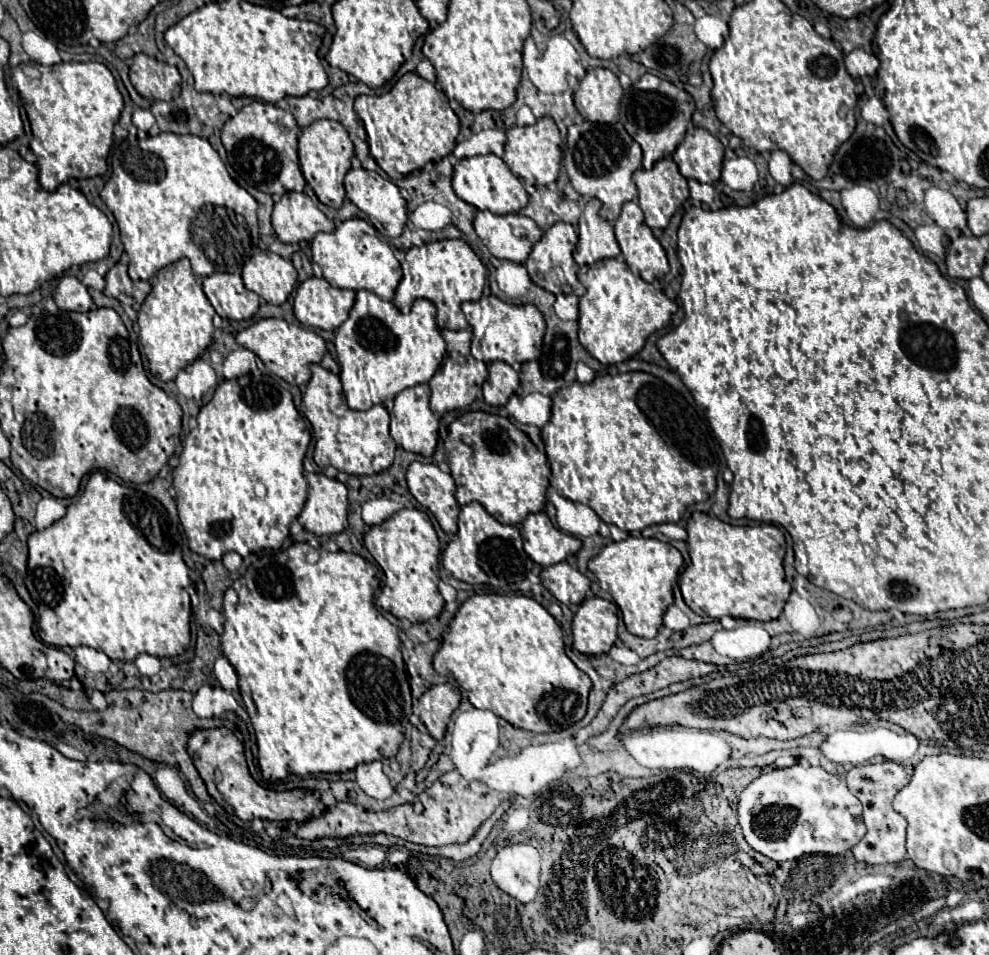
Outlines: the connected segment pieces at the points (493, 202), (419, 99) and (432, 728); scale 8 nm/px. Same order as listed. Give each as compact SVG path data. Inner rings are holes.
M485 154L485 156L473 156L473 158L459 160L455 164L453 190L467 204L471 204L479 210L491 210L491 212L497 212L497 214L521 212L529 202L529 194L523 188L523 184L519 182L519 178L515 174L511 174L507 164L495 154Z
M409 72L387 94L371 98L360 95L355 99L354 110L363 121L370 155L389 178L401 178L427 162L437 162L455 148L460 120L450 105L441 101L440 93L431 82Z
M435 684L419 698L419 718L435 740L443 740L451 714L459 708L461 692L451 684Z

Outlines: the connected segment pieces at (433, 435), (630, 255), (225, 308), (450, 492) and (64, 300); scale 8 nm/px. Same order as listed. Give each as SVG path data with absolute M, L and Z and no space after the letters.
M417 384L413 388L405 388L403 392L397 394L395 398L395 406L391 410L391 436L393 440L403 446L407 452L415 452L415 454L423 454L423 456L431 456L435 452L437 446L437 426L439 426L439 418L435 416L435 412L429 408L429 384Z
M625 202L615 222L615 236L627 266L645 282L653 282L669 272L667 256L651 228L643 220L637 202Z
M215 272L202 282L203 291L223 319L249 320L259 310L259 296L243 286L241 274Z
M413 462L407 468L407 486L415 500L433 512L447 534L457 532L459 504L455 500L455 482L451 474L439 470L435 464Z
M63 276L59 279L53 300L61 310L87 312L91 308L91 296L75 276Z

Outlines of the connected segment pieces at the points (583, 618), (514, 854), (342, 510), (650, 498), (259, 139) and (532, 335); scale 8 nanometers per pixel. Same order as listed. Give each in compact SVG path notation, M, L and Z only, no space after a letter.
M603 598L585 600L573 616L573 648L581 654L603 654L617 640L617 604Z
M509 844L497 852L490 872L503 892L527 904L537 894L539 868L541 856L537 848L531 844Z
M317 472L305 474L305 478L309 484L309 496L301 516L297 518L299 524L317 536L331 536L343 532L347 526L347 486L335 478L327 478L325 474Z
M627 372L627 374L615 374L615 376L595 376L593 382L589 384L581 384L581 382L573 382L561 390L557 390L553 396L553 408L551 408L551 418L549 422L541 428L541 436L543 442L547 446L547 460L551 466L550 483L557 490L557 494L585 504L589 508L593 508L597 512L597 516L607 522L607 524L615 524L617 528L625 530L625 532L641 532L647 526L653 524L663 524L663 522L679 522L679 518L683 516L683 512L687 510L689 504L695 502L703 502L707 500L713 492L715 492L715 476L717 476L717 462L715 456L711 452L711 430L709 424L705 420L703 414L699 414L677 390L673 390L667 382L659 380L653 374L647 372Z
M253 102L243 106L237 116L229 118L221 132L221 142L227 150L229 164L233 170L247 182L267 194L285 194L285 192L303 192L305 178L299 168L297 158L297 134L299 126L293 120L293 114L265 102Z
M491 294L483 296L477 302L465 302L461 308L473 330L471 354L475 360L481 362L503 360L507 364L513 362L523 364L529 360L537 360L537 356L541 354L545 320L535 304L509 304Z

